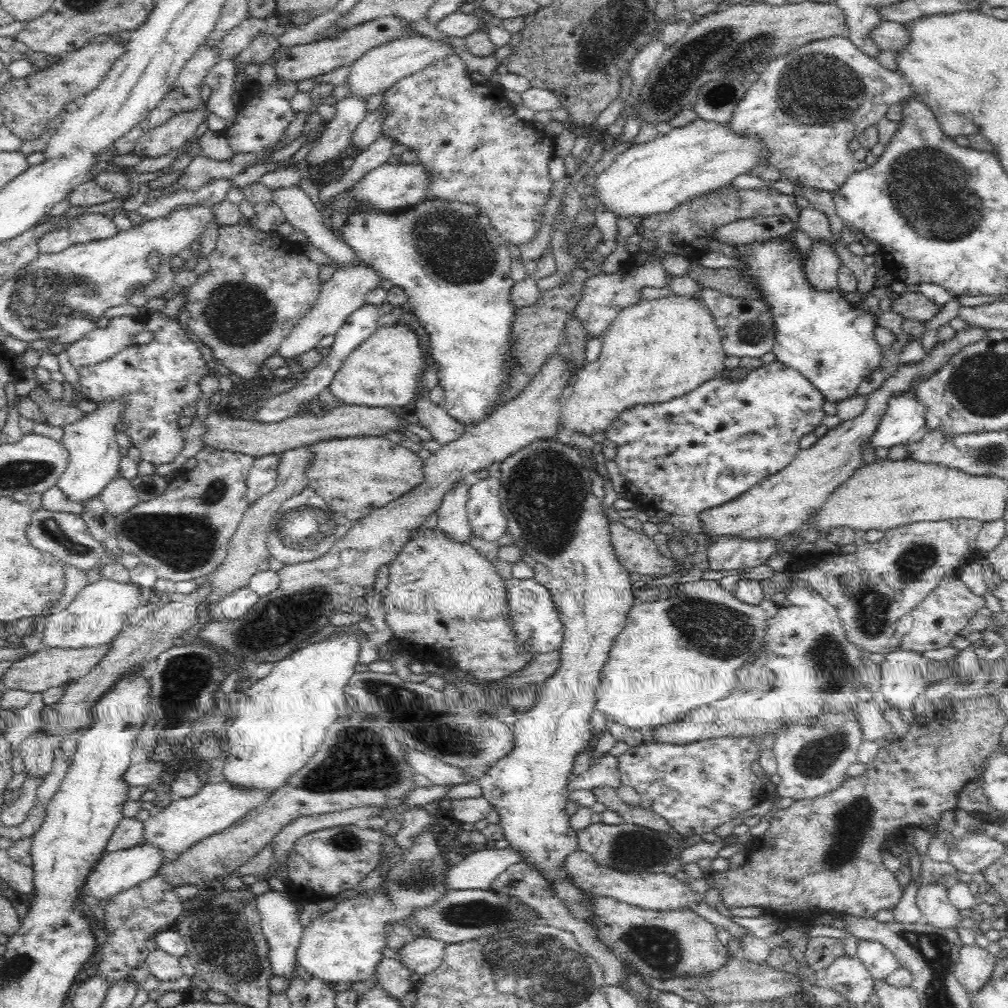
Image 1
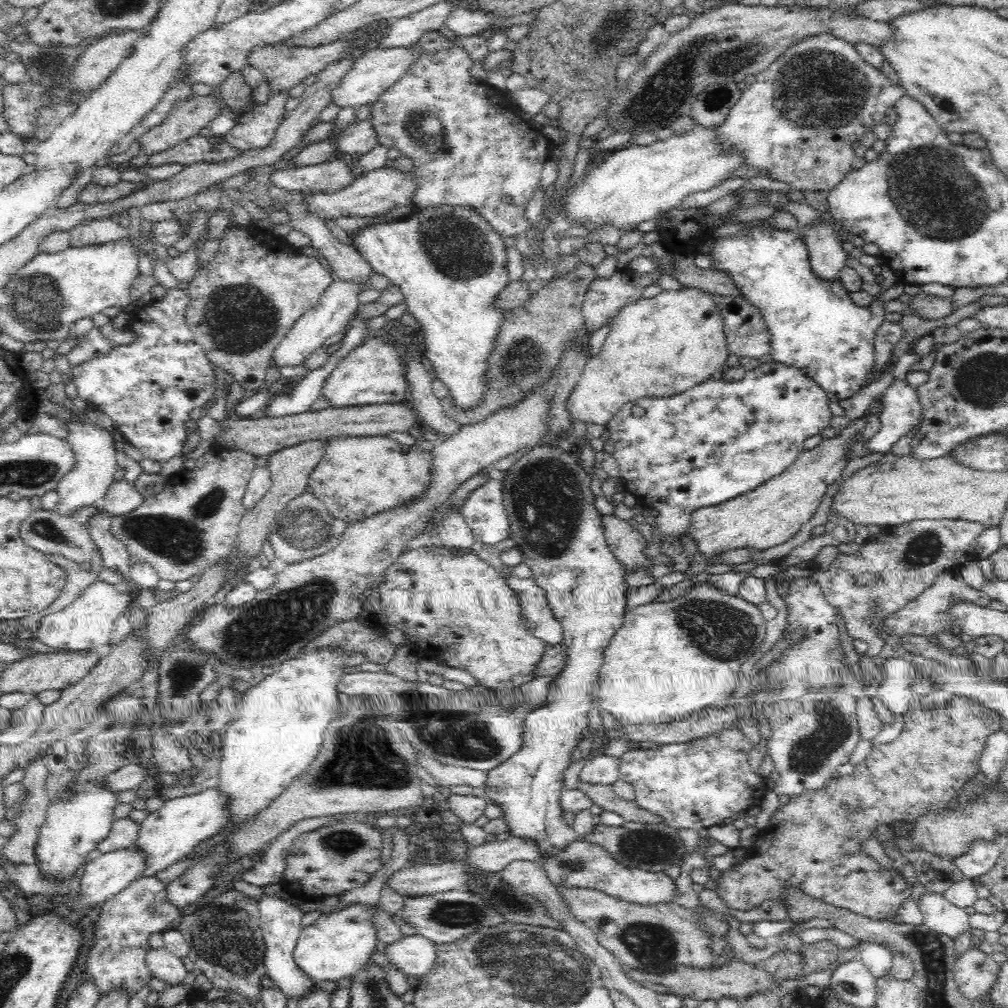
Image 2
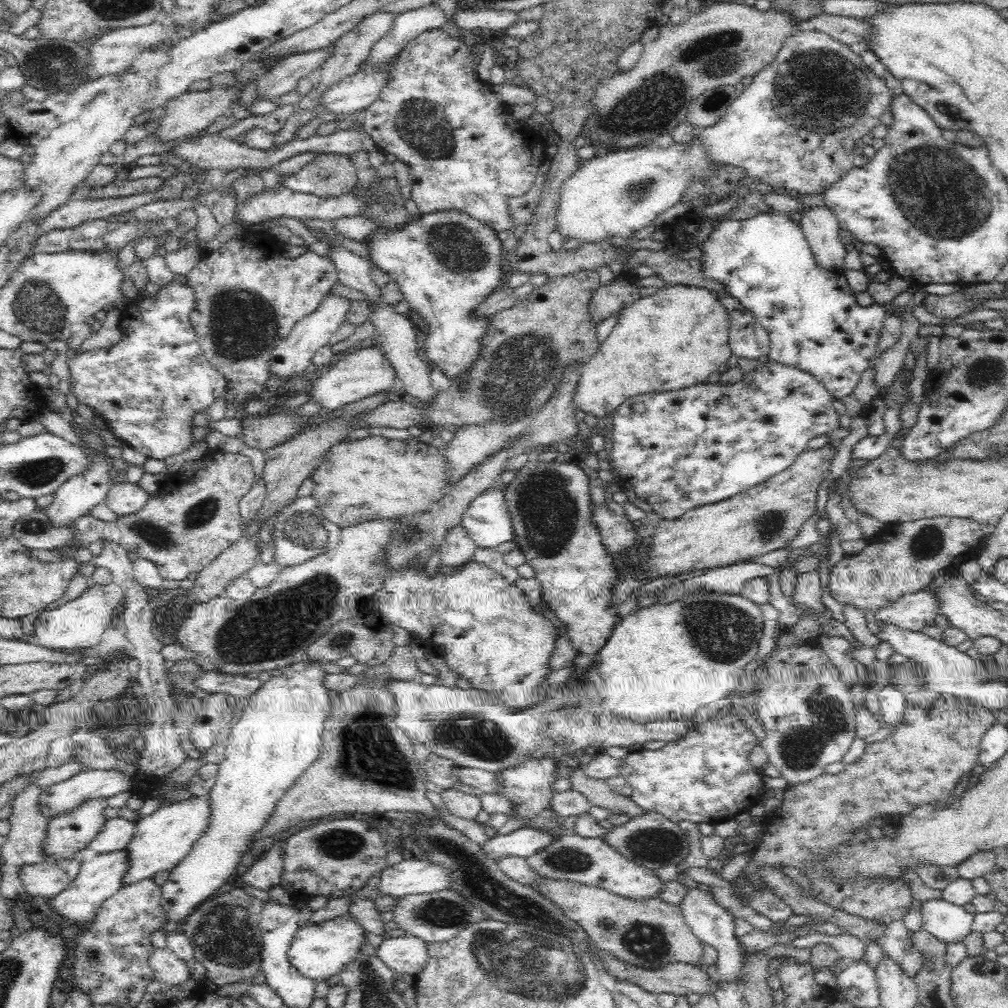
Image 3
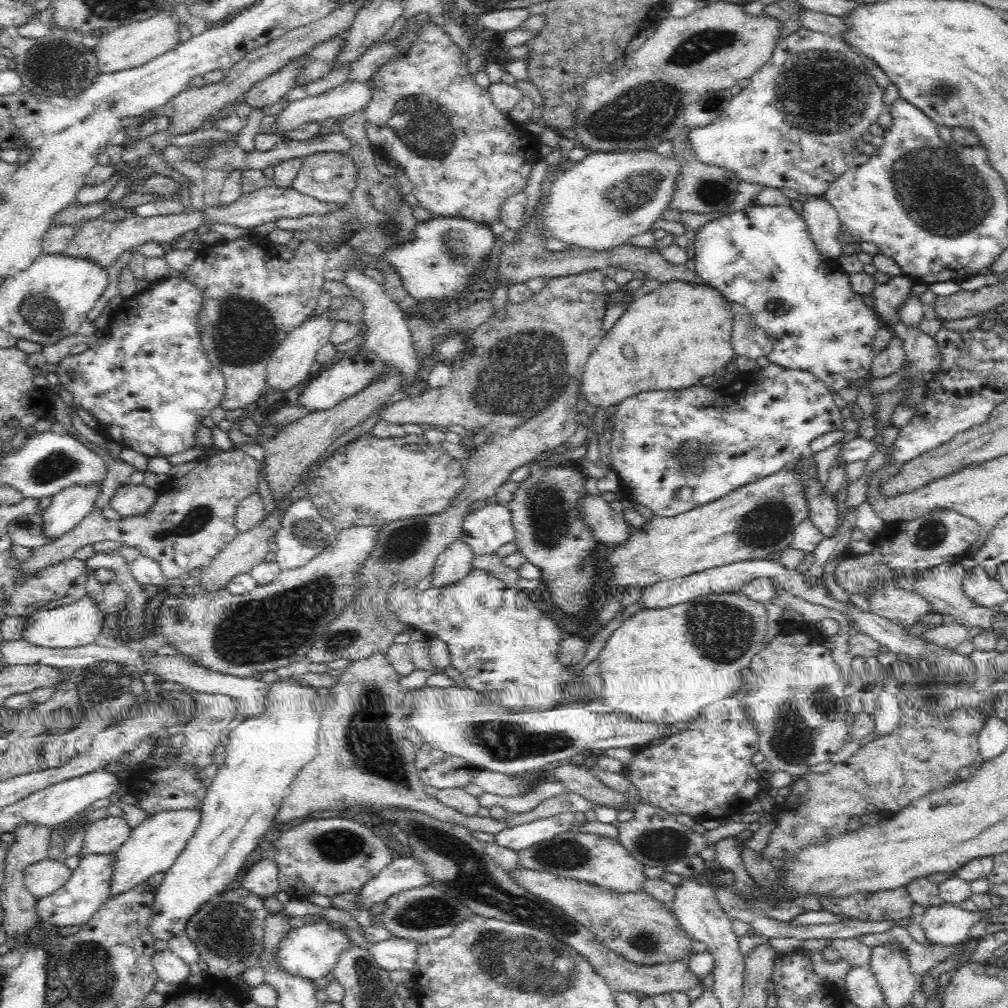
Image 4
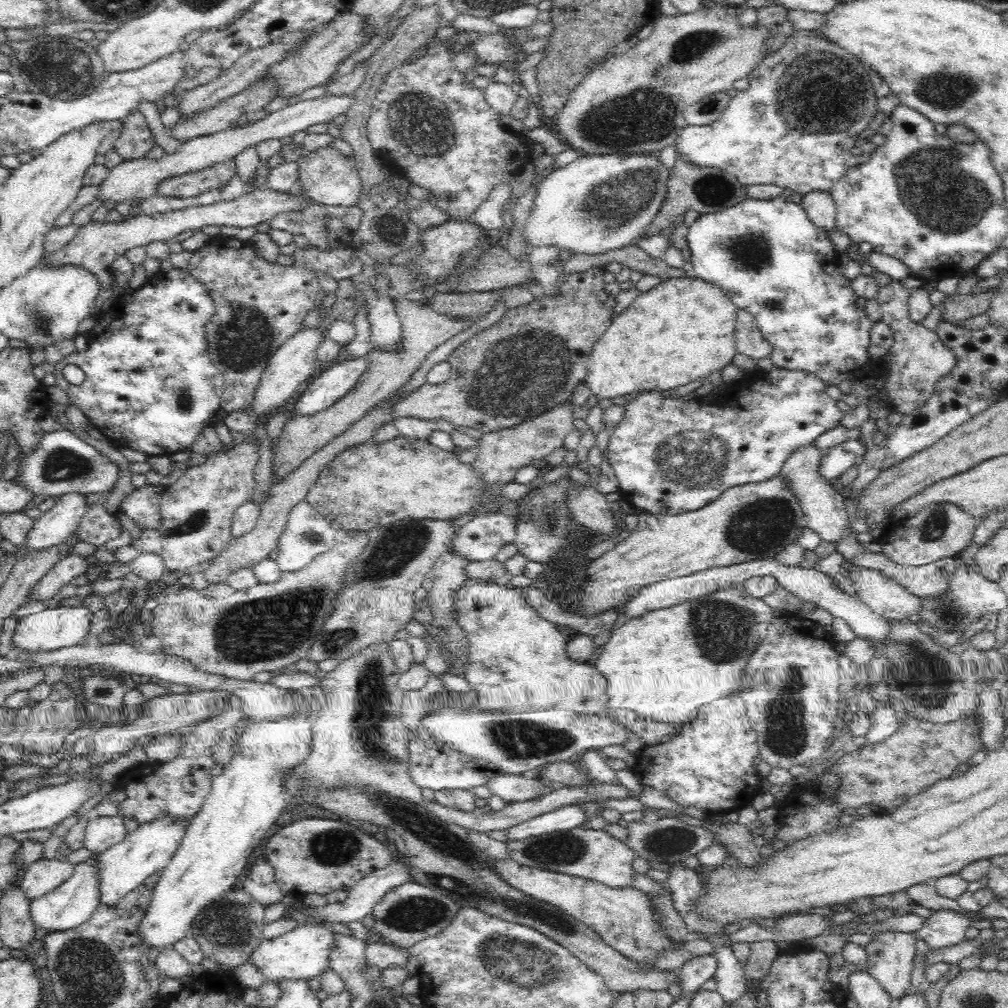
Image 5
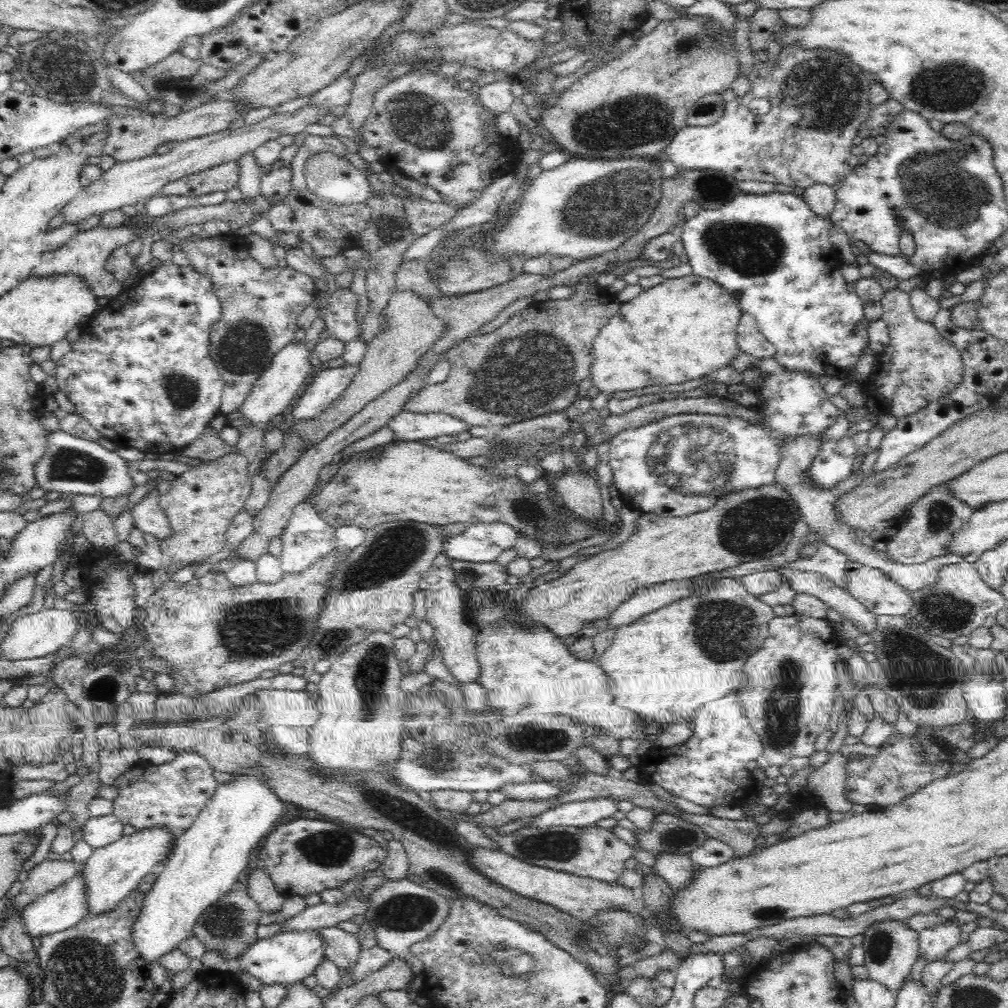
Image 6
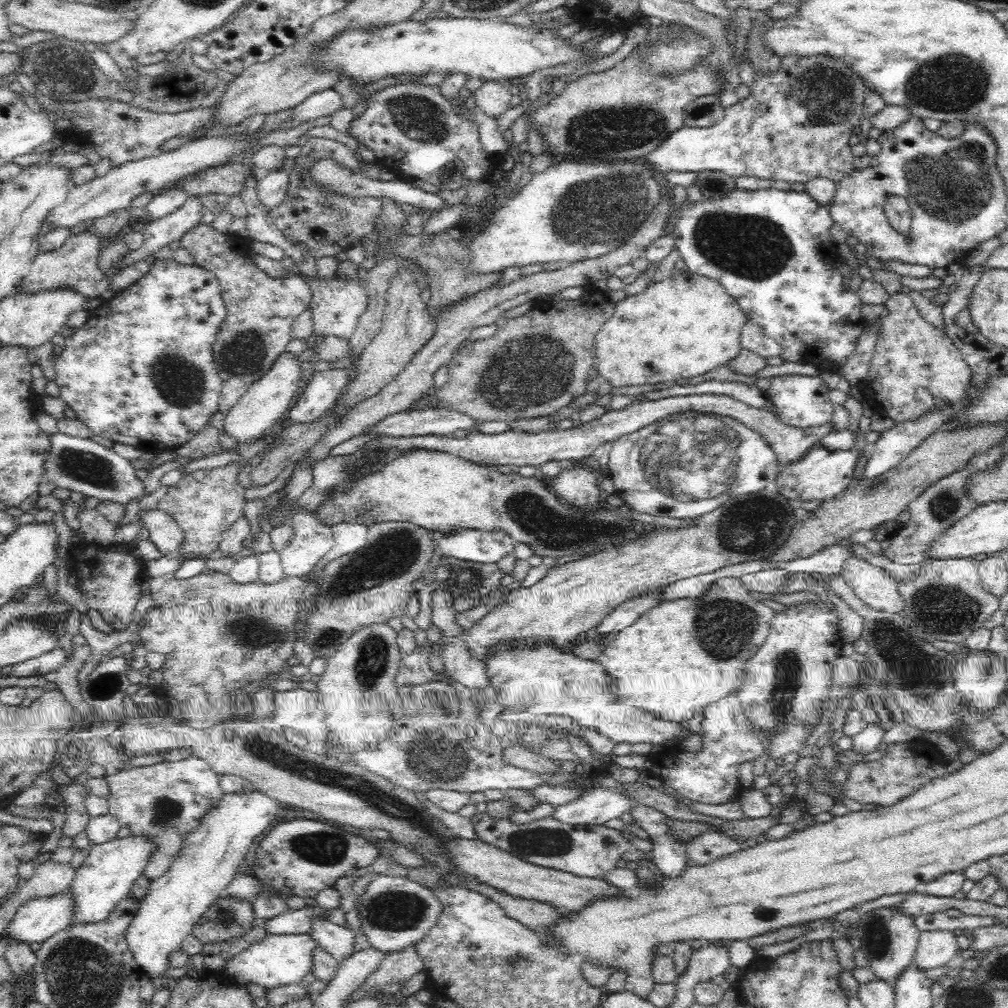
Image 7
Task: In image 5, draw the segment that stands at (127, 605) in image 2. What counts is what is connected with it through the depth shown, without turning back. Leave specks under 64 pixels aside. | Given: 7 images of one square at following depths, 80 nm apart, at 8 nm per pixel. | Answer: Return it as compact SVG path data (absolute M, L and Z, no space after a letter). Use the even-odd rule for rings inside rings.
M83 604L79 606L48 607L41 612L23 616L17 622L17 629L12 637L12 645L28 653L51 652L82 644L90 638L89 630L92 612Z

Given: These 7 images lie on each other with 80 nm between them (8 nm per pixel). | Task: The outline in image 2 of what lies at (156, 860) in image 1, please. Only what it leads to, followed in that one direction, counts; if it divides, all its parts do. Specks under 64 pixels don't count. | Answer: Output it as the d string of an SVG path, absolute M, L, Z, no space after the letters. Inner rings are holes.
M135 846L103 853L102 856L88 861L83 866L84 873L81 880L81 896L73 897L68 906L74 906L79 912L87 912L92 904L105 902L111 896L123 891L131 882L144 877L143 872L146 867L147 856Z

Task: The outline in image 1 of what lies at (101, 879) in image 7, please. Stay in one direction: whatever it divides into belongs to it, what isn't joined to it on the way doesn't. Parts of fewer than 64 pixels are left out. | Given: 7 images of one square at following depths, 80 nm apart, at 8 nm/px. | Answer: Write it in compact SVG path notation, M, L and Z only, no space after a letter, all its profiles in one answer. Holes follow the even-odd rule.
M226 780L216 784L206 783L196 796L175 799L166 808L153 811L151 817L143 822L144 841L161 850L163 864L172 862L180 852L184 852L192 844L228 828L254 808L265 804L272 794L274 791L268 789L248 789Z

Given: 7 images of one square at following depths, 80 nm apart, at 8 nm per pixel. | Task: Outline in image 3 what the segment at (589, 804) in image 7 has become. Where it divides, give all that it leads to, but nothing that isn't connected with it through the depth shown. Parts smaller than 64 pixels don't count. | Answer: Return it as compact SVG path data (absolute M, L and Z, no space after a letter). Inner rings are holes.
M520 827L508 835L495 836L480 845L482 853L492 859L496 865L506 857L523 859L534 856L538 851L552 844L552 835L538 829Z

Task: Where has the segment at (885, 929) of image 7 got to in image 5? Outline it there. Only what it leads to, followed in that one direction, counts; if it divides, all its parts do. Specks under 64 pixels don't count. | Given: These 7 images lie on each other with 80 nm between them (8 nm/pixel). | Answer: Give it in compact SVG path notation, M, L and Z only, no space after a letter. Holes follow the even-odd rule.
M888 932L876 934L874 942L865 947L868 957L865 968L882 985L891 1001L911 992L915 943L912 933Z

